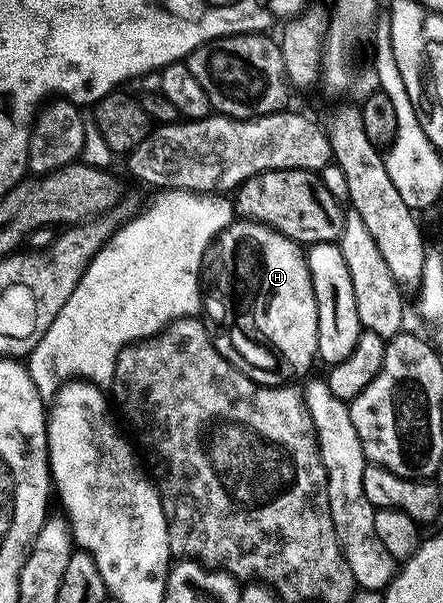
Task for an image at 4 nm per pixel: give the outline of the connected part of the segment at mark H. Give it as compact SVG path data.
M235 219L234 223L228 225L222 231L220 245L222 244L222 292L226 295L226 316L230 319L230 344L251 364L254 368L282 368L286 372L295 372L302 376L313 364L316 364L318 354L318 311L316 310L316 294L312 286L312 274L308 270L308 262L303 245L298 241L288 238L267 224L259 223L257 220Z

